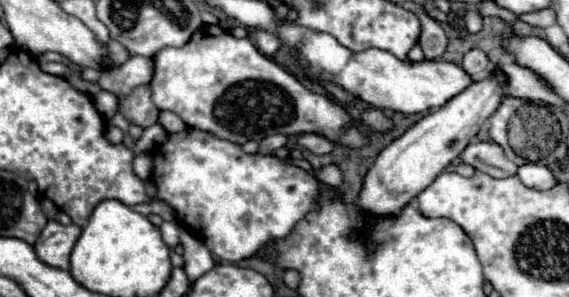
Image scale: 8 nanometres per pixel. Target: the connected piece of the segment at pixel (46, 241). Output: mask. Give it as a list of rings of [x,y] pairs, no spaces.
[[[49,220],[33,248],[41,262],[45,262],[53,268],[69,270],[69,254],[75,246],[79,234],[81,234],[81,228],[75,224],[63,226],[55,220]]]

